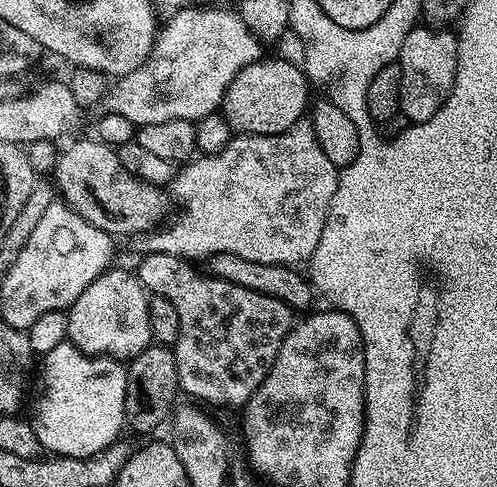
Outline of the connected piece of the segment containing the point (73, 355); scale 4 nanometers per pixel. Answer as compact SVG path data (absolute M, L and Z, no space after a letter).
M69 342L45 353L43 360L42 393L32 415L36 438L40 438L43 449L56 456L83 460L115 443L127 423L127 369L109 356L89 356Z

